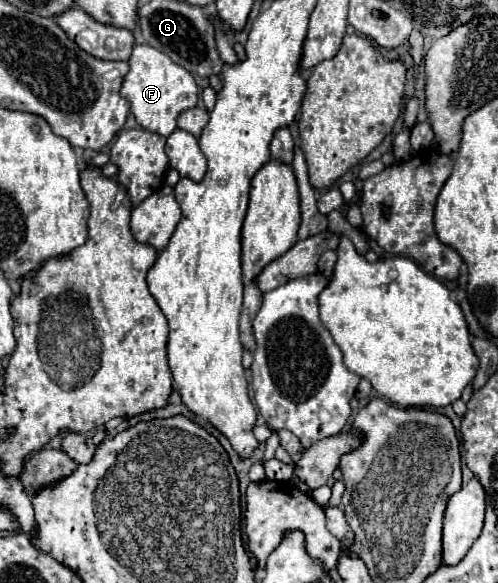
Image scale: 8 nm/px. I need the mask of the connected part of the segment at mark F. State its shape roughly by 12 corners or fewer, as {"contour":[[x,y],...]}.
{"contour":[[135,45],[119,93],[143,129],[169,137],[197,105],[193,75]]}

